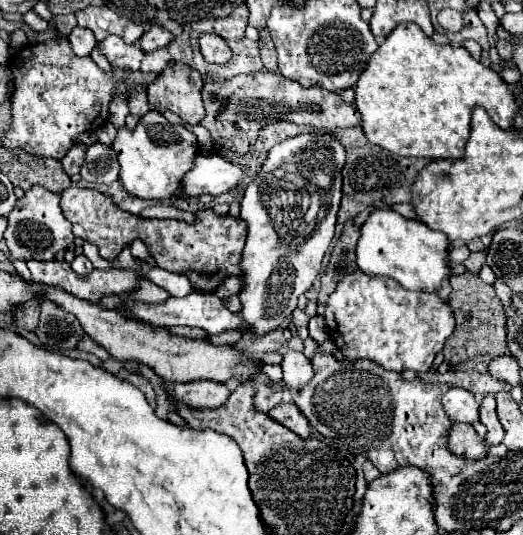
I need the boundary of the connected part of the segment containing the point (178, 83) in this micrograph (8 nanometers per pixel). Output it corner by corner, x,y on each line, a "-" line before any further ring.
170,62
148,86
148,102
152,110
174,112
188,124
200,124
204,106
200,90
204,80
198,70
182,62

